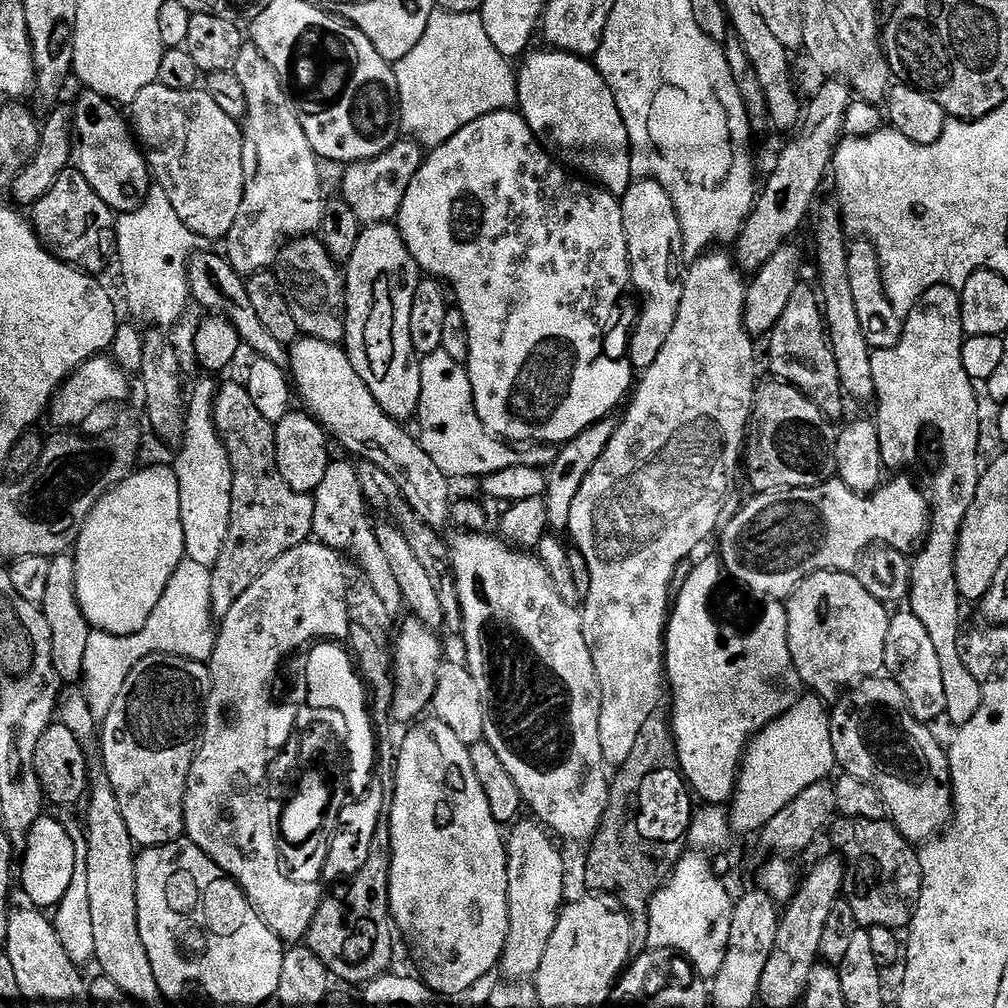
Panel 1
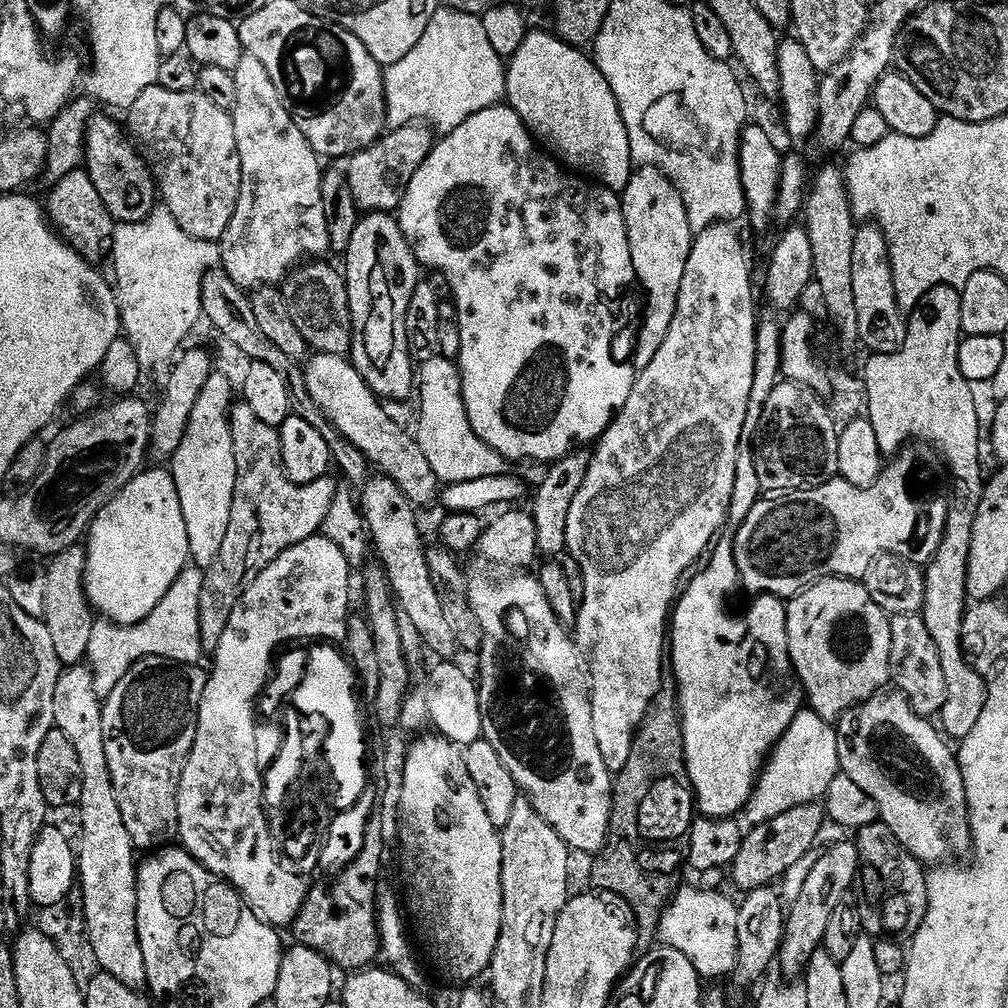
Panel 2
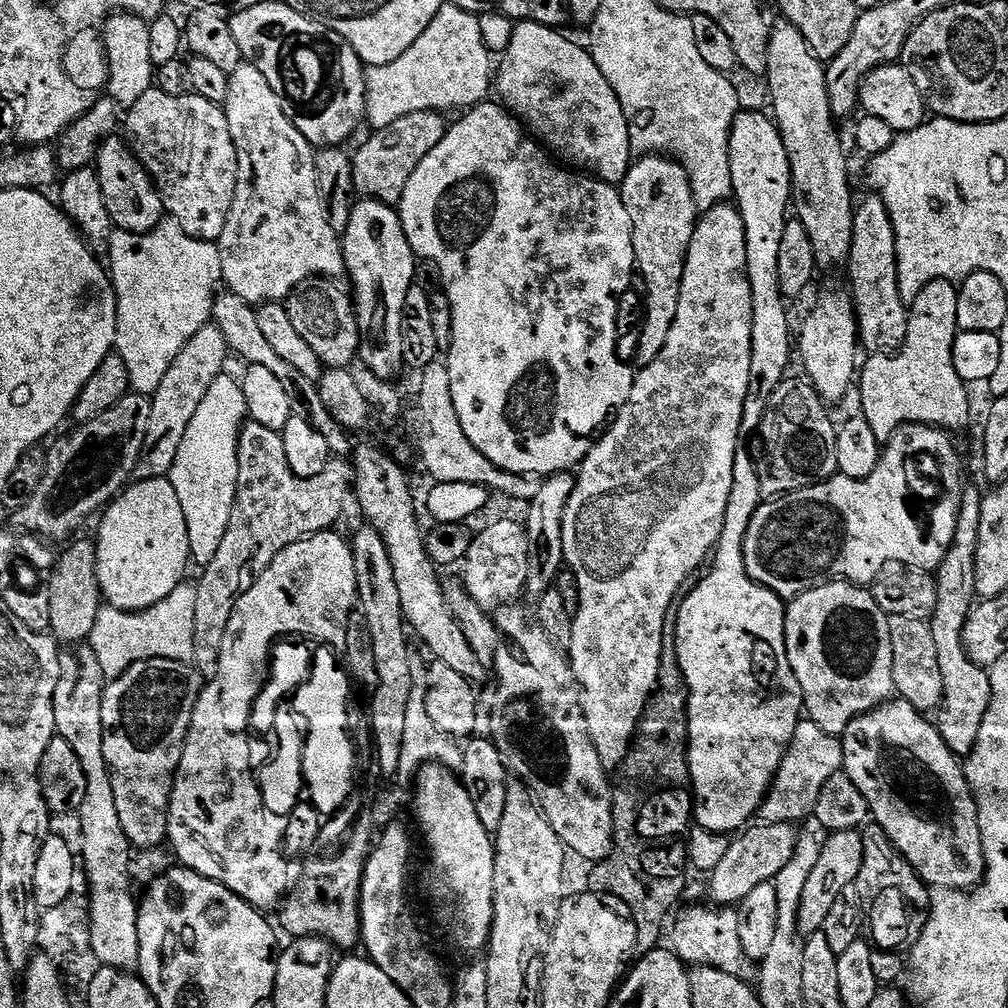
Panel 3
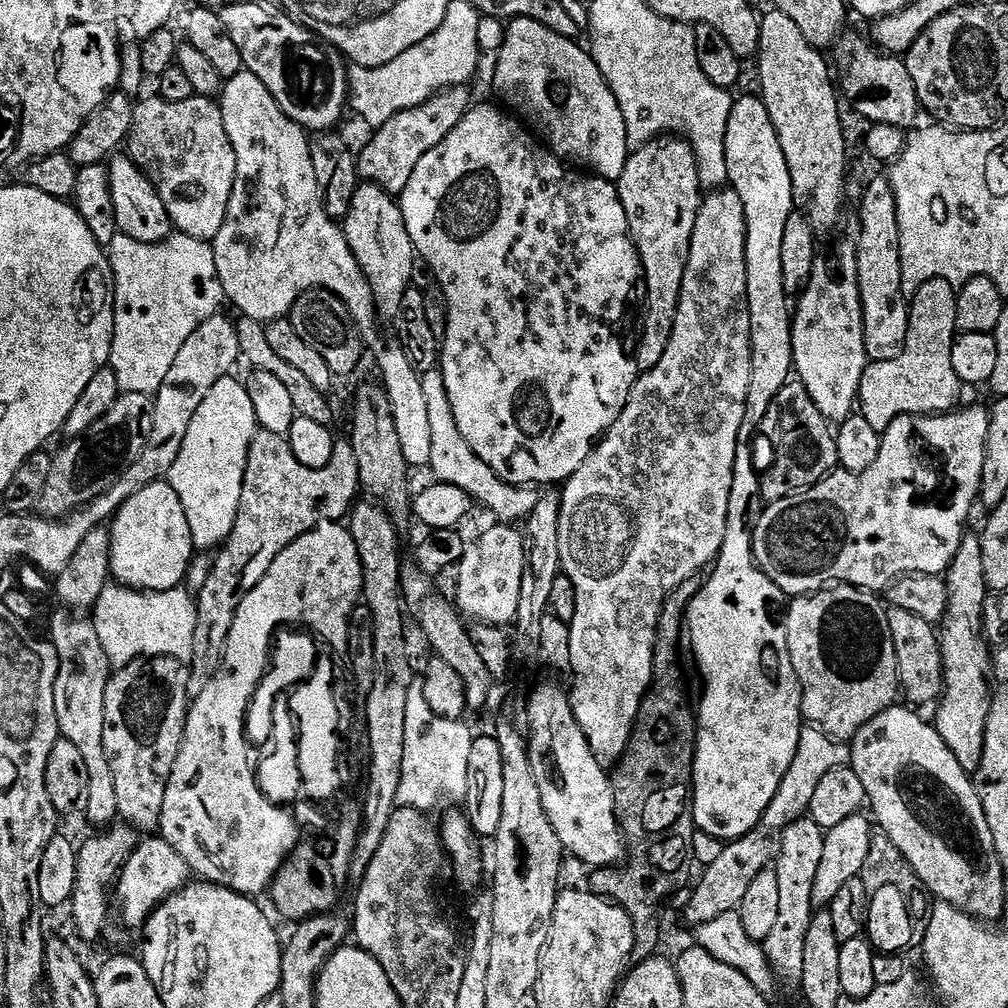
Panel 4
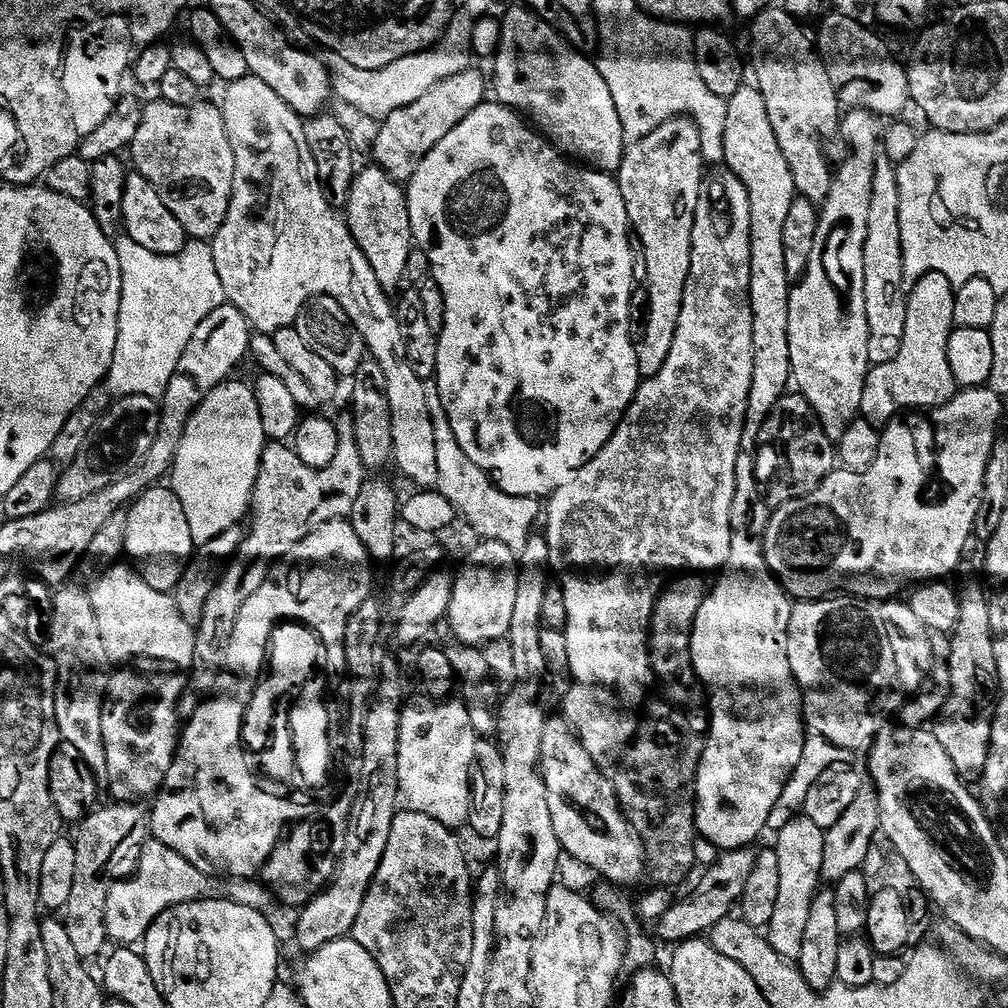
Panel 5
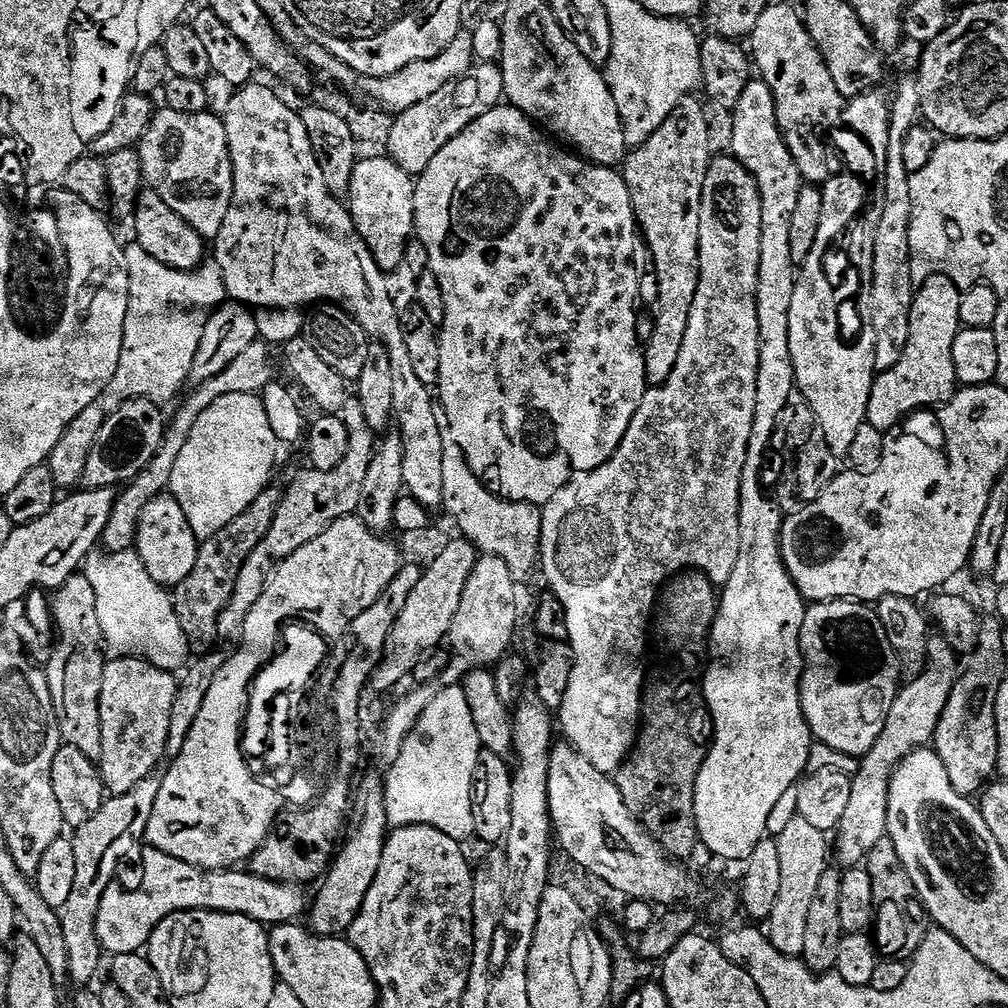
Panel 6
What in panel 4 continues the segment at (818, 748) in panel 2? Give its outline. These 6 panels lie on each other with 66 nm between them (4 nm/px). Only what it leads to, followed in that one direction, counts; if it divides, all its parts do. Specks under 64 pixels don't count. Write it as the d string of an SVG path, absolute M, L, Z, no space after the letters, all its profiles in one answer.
M805 726L800 731L797 754L795 754L793 762L790 763L786 776L782 778L781 785L778 786L777 793L766 810L763 823L765 825L769 824L770 827L776 828L776 830L782 830L788 824L801 819L809 811L811 799L814 790L818 787L818 782L826 774L829 774L830 770L847 765L849 760L850 748L847 743L833 740L820 728Z

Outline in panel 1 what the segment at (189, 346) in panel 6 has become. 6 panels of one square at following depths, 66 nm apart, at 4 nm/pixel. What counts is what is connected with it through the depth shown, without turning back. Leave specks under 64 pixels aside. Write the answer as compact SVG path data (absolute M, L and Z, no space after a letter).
M159 186L153 187L148 196L138 206L138 210L123 213L116 222L116 255L118 268L124 275L124 292L128 295L128 308L132 311L131 319L141 325L164 326L160 324L176 324L184 316L190 305L188 287L188 262L198 248L198 237L190 231L178 218L174 206L170 206L170 198Z

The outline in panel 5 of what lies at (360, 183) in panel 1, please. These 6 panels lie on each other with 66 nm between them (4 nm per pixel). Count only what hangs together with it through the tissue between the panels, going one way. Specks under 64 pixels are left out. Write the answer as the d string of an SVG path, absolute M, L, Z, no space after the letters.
M470 66L464 72L454 74L450 78L440 80L438 86L430 86L418 102L410 102L410 106L402 106L402 110L394 110L379 125L376 132L376 141L372 144L372 156L375 167L382 169L391 180L407 182L418 170L422 158L479 106L485 103L486 95L490 92L490 84L484 81L480 72L475 72L475 67Z

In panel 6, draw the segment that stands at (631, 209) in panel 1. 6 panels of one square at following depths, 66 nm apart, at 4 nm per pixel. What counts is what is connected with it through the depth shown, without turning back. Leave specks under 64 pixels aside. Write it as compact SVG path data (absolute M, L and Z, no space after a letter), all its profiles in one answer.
M686 98L665 118L662 126L644 141L639 148L627 153L622 164L622 175L626 186L632 212L642 233L642 240L648 243L648 252L652 255L652 268L656 271L656 325L652 328L652 337L643 345L644 365L649 385L661 384L670 376L678 360L678 350L682 348L682 338L686 336L686 322L690 318L690 306L700 277L700 203L702 186L706 182L706 170L714 159L712 136L708 133L708 116L696 98Z

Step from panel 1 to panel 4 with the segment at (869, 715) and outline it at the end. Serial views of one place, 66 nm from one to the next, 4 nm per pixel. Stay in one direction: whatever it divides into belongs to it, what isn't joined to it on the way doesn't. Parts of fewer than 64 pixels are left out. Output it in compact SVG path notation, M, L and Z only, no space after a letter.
M893 706L887 708L882 714L878 714L878 718L866 722L866 726L862 726L862 730L858 730L850 741L850 767L854 774L858 776L859 781L862 782L862 787L866 794L867 807L869 809L872 807L873 813L871 812L871 815L874 817L879 831L886 833L890 838L890 842L894 842L894 846L898 846L898 850L904 855L908 865L916 871L916 876L920 879L921 884L928 889L929 893L931 893L937 901L945 904L953 904L955 908L960 908L963 912L967 912L968 915L975 916L976 919L981 922L994 922L992 920L996 919L1004 912L1005 865L996 857L994 834L990 834L990 822L986 822L986 814L982 810L982 802L976 793L976 785L973 777L965 768L958 766L958 758L954 758L954 754L946 746L946 742L942 742L942 738L938 734L938 730L935 726L929 723L929 721L927 724L927 722L916 713L919 711L913 710L908 706L905 706L906 708L900 707L901 706Z

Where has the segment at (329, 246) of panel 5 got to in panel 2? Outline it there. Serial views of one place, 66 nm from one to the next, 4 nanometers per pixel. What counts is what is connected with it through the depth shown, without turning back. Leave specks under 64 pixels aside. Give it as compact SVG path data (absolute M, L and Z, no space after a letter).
M246 54L240 59L234 73L234 86L236 87L236 103L231 105L230 111L234 122L234 138L238 142L238 154L242 162L242 182L240 183L238 206L234 210L234 218L230 218L230 226L226 226L226 234L218 241L220 246L220 264L226 274L240 288L255 290L261 286L279 285L284 277L301 262L307 261L309 258L323 257L320 255L329 251L326 210L322 210L322 178L324 177L324 172L322 167L320 168L320 164L322 164L321 157L317 156L315 150L312 149L310 142L302 134L302 130L298 130L294 118L286 110L278 90L274 86L274 82L270 82L270 74L266 74L266 66L262 66L262 62L258 62L258 58Z

